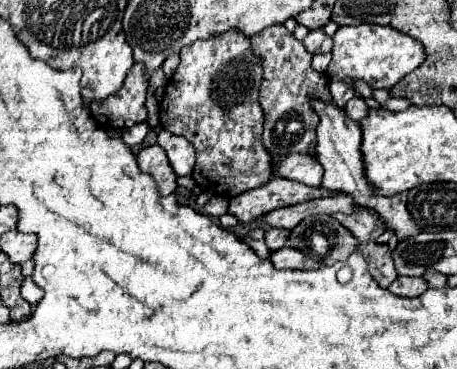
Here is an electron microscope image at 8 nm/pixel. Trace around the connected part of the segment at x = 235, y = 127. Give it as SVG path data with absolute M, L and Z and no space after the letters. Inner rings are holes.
M227 32L215 34L211 38L193 42L181 50L181 62L175 74L165 84L165 94L159 102L161 128L171 134L187 138L197 150L197 164L193 170L193 180L211 194L235 198L251 188L259 188L271 178L271 156L261 144L263 112L259 104L259 84L261 84L261 62L251 52L251 42L245 34Z

